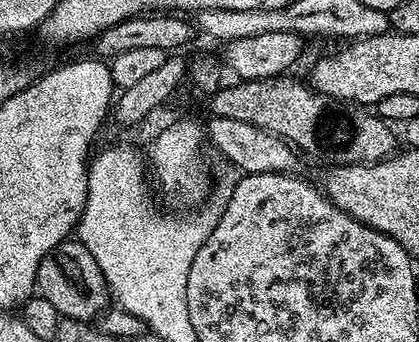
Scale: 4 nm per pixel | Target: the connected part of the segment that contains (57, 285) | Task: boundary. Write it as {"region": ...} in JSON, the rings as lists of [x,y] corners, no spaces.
{"region":[[[72,238],[59,244],[42,260],[36,275],[36,292],[46,298],[46,302],[52,303],[61,317],[84,322],[95,321],[110,304],[110,289],[97,262],[83,243]]]}

